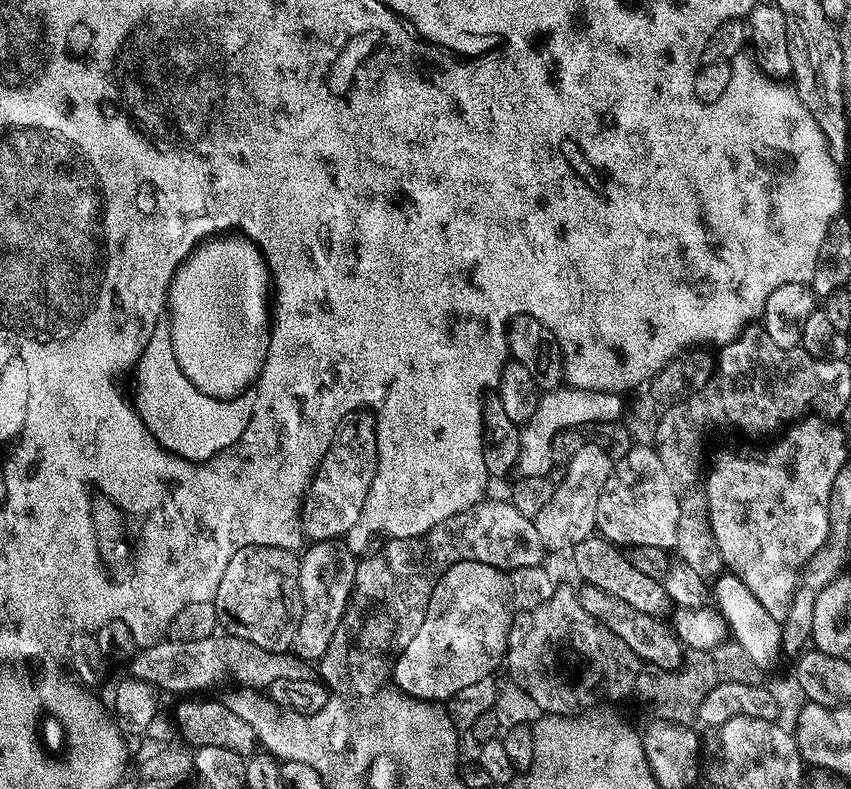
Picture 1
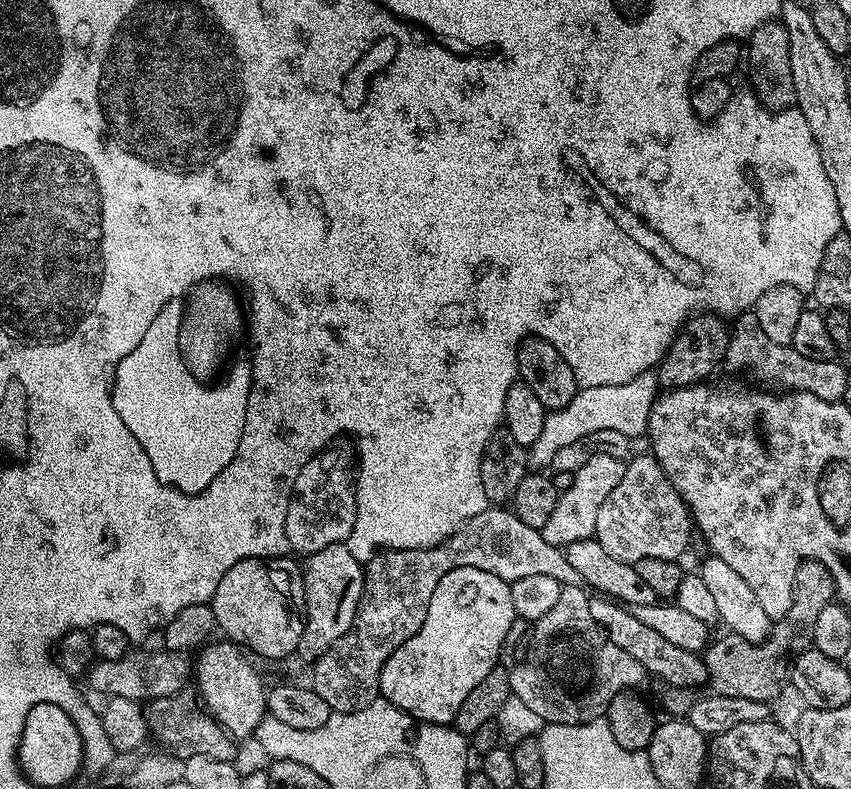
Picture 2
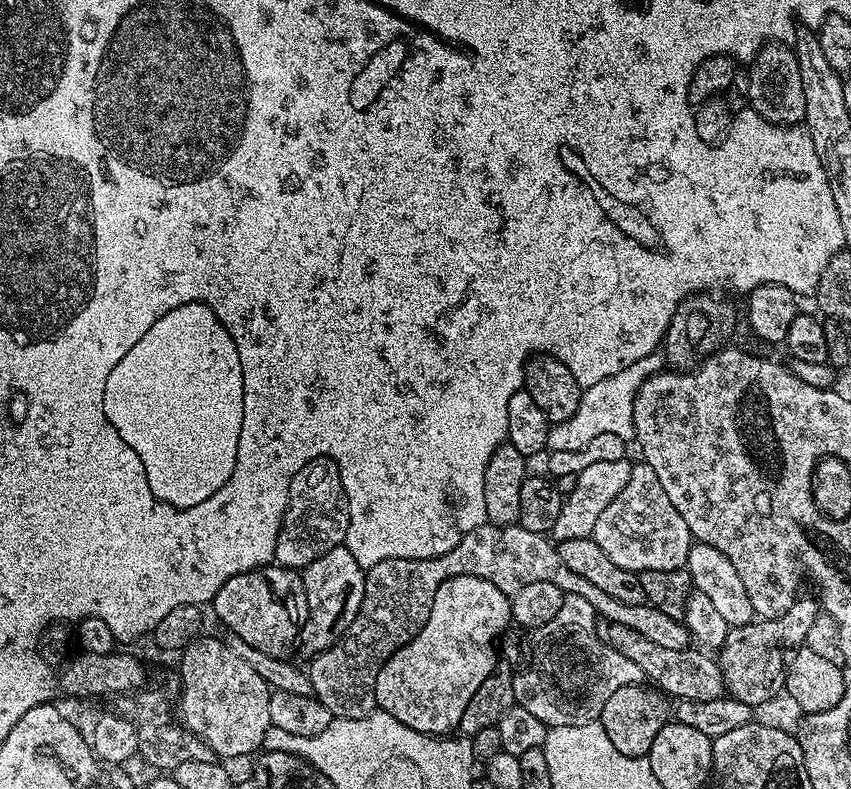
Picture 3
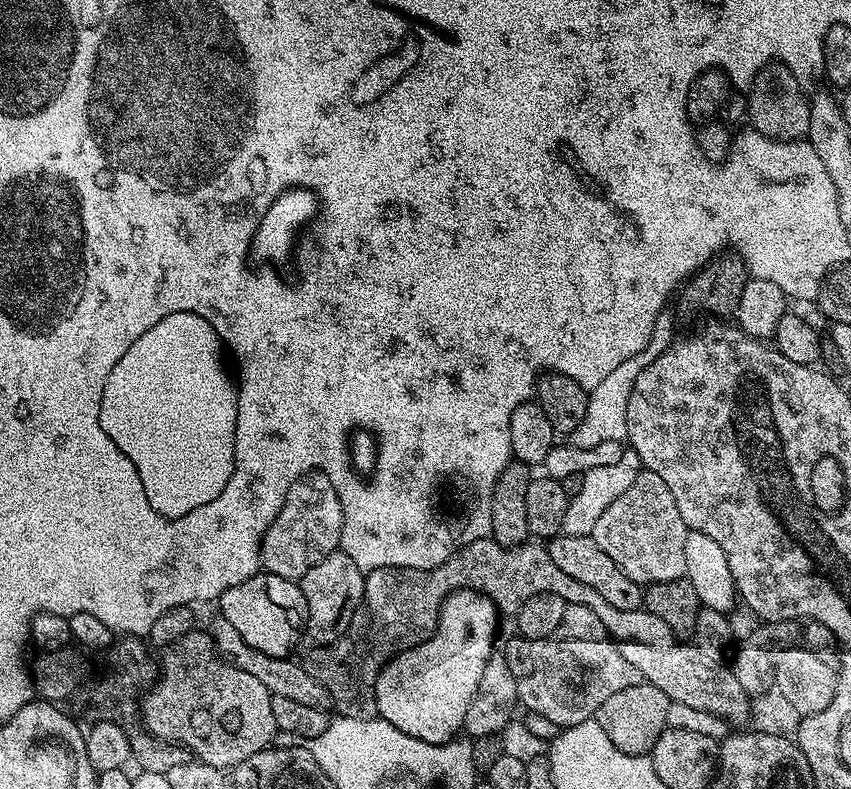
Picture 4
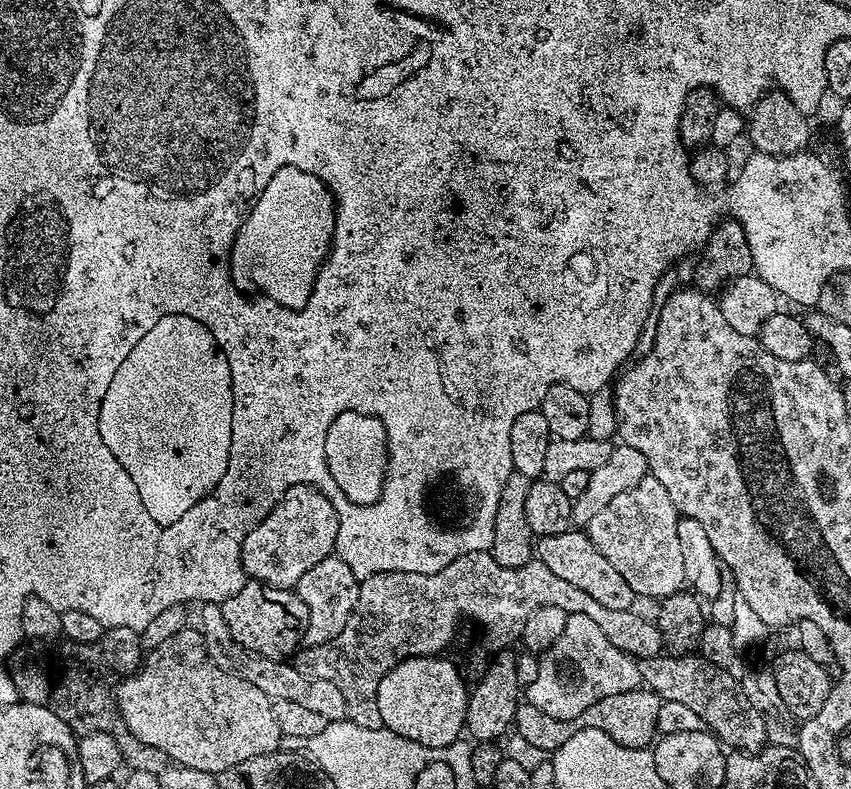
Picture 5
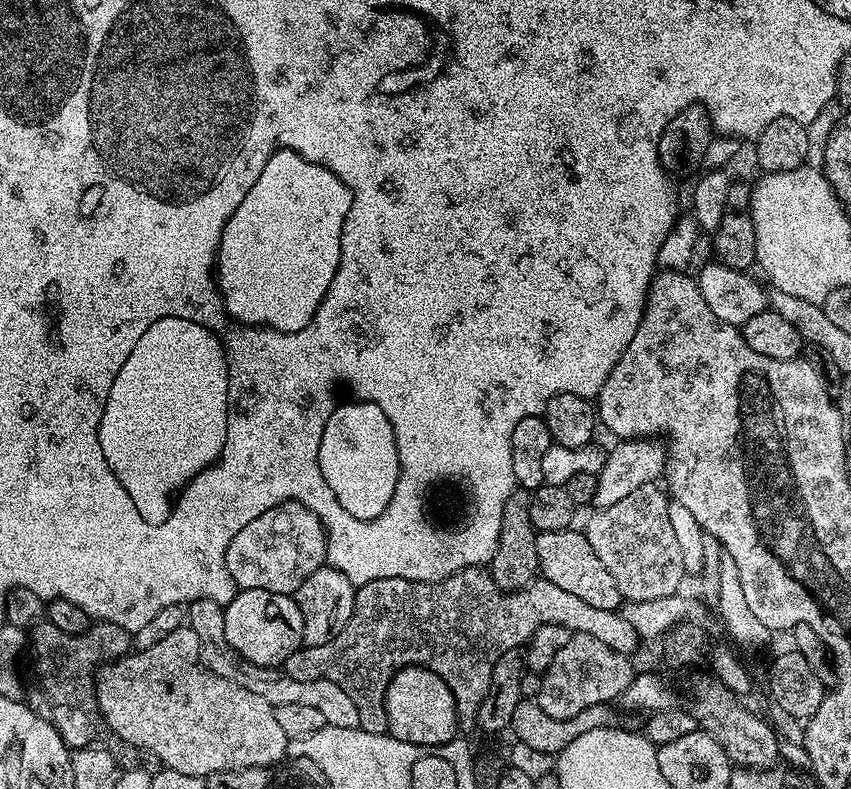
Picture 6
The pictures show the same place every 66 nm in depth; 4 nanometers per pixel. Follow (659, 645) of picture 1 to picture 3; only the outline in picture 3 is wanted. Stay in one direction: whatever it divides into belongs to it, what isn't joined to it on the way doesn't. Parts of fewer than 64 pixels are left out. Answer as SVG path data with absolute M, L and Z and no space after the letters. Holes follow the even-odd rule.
M597 619L596 629L598 638L606 642L618 654L625 658L630 658L630 662L637 664L642 669L642 674L656 688L658 688L668 698L681 700L713 700L725 695L724 679L719 663L712 660L707 651L701 650L696 646L689 646L682 650L669 650L667 646L658 646L655 642L650 642L643 634L638 634L638 630L630 630L618 622Z

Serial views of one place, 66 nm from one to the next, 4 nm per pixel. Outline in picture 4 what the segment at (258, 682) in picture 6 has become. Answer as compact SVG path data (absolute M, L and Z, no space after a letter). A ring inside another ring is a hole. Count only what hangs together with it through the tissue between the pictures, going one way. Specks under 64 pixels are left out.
M219 614L213 616L210 635L216 643L217 652L228 663L238 670L246 670L246 674L258 678L258 682L262 682L262 686L266 686L266 690L273 696L291 698L294 702L303 702L304 705L314 706L315 708L327 709L331 705L332 699L326 690L326 686L322 686L322 682L318 682L318 678L314 678L303 663L295 664L295 659L262 654L262 650L254 650L254 646L246 646L242 634L238 634L238 630L234 630L234 626L230 626L230 622L226 622L224 616Z

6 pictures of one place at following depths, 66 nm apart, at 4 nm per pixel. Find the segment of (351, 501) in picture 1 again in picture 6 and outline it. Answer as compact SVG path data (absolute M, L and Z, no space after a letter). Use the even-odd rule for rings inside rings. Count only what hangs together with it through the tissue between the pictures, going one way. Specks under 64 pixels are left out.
M288 500L284 504L276 504L274 510L266 510L254 522L242 526L238 534L234 534L234 542L226 552L226 568L230 570L230 578L236 583L237 589L257 588L258 590L270 590L274 594L292 596L314 574L314 570L325 567L328 554L328 533L324 530L324 524L304 504L296 500Z

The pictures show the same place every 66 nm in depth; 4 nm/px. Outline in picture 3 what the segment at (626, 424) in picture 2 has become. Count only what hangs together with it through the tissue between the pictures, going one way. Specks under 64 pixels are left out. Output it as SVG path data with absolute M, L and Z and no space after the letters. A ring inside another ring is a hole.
M657 350L650 353L646 358L634 362L634 366L626 366L626 370L618 370L618 374L614 374L610 378L602 378L602 382L594 382L594 386L583 389L580 393L578 410L574 410L574 414L570 418L566 418L566 422L552 424L549 427L548 448L552 452L582 450L582 446L586 446L586 442L592 441L597 434L618 434L626 442L631 441L636 435L634 430L634 398L638 394L642 382L646 382L646 378L650 378L654 373L661 371L665 364L663 351Z

